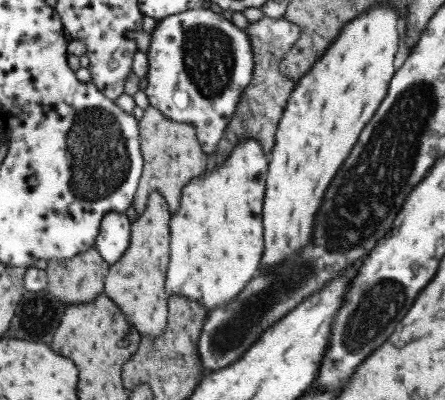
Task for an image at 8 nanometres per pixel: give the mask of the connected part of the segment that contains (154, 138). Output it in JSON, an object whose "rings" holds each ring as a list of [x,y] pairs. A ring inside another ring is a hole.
{"rings":[[[148,106],[143,110],[142,118],[137,122],[142,172],[132,199],[132,206],[140,214],[146,199],[152,191],[157,191],[165,200],[169,213],[179,205],[181,188],[193,178],[203,175],[206,153],[199,145],[193,126],[167,119],[158,109]]]}

